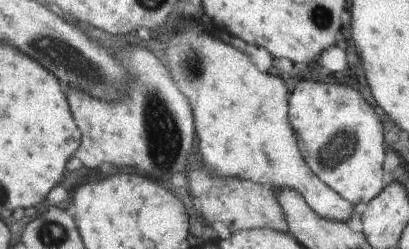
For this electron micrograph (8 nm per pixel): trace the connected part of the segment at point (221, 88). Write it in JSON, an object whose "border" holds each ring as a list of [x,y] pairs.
{"border":[[[194,22],[174,32],[164,56],[171,79],[192,106],[198,152],[209,171],[221,178],[268,182],[275,190],[297,190],[318,216],[327,219],[352,217],[353,204],[327,187],[303,159],[289,121],[289,92],[282,78],[256,70],[246,54],[206,34]]]}

